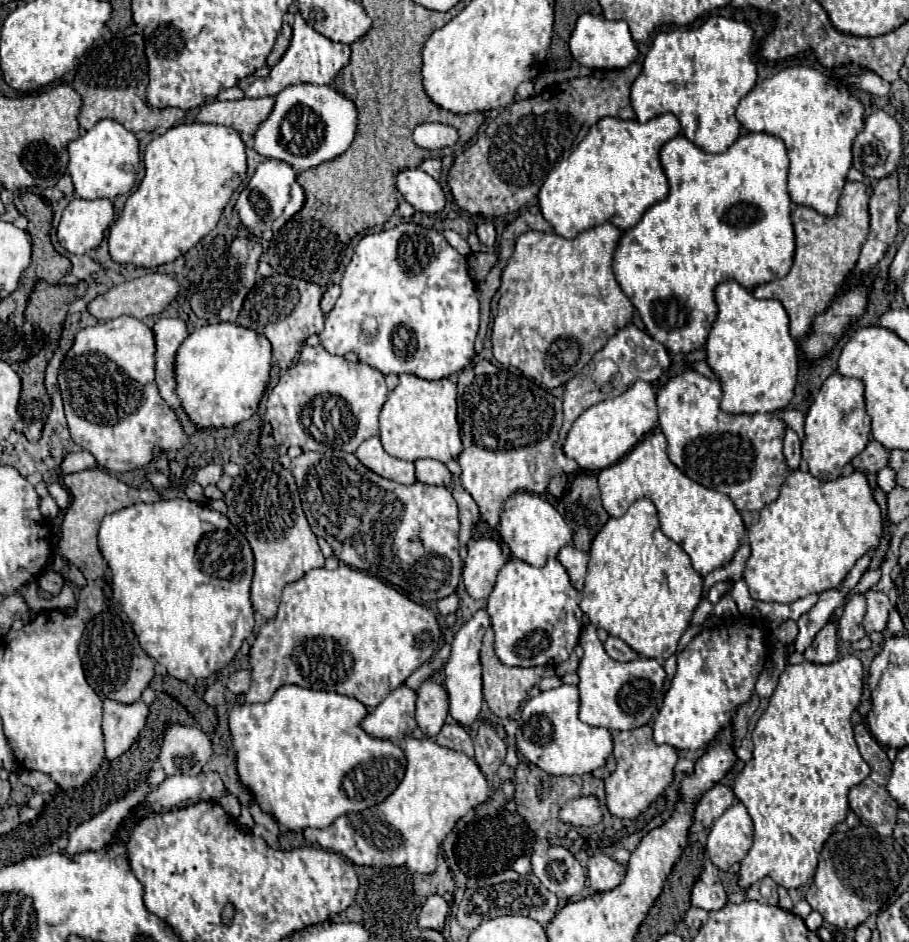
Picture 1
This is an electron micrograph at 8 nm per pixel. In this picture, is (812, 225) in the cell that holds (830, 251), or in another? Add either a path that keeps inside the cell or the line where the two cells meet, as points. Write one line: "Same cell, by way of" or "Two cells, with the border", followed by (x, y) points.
Same cell, by way of (816, 240)

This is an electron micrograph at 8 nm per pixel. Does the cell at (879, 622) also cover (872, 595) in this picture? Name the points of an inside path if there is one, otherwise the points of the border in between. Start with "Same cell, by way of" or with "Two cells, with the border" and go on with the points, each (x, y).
Same cell, by way of (875, 609)

